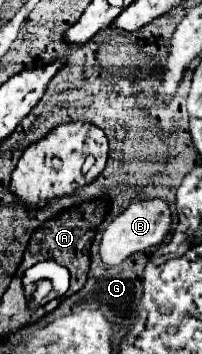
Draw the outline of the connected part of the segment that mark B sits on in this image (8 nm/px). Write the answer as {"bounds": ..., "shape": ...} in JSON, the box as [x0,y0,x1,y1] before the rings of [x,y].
{"bounds":[100,200,170,266],"shape":[[[142,200],[142,202],[132,202],[118,218],[106,224],[100,240],[100,258],[106,266],[118,266],[122,264],[128,256],[140,250],[148,250],[152,246],[158,246],[164,236],[170,230],[170,210],[164,200]]]}

